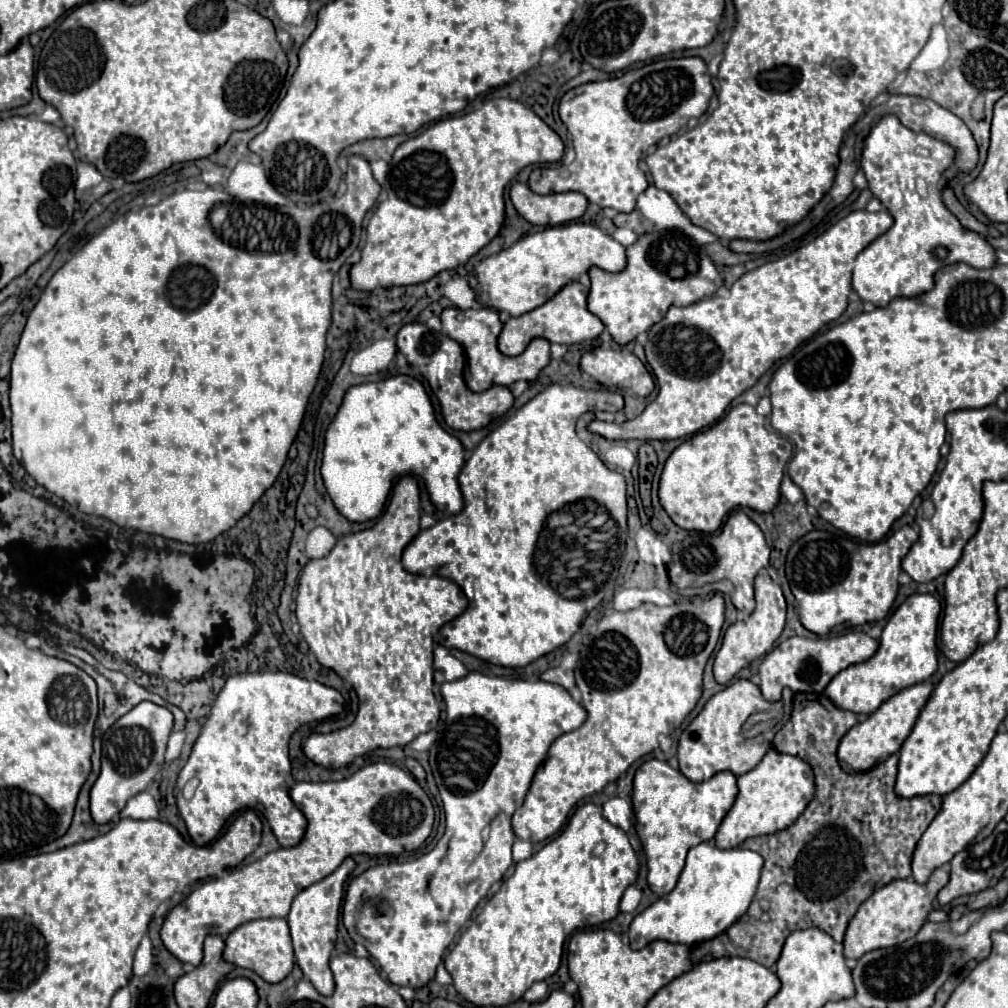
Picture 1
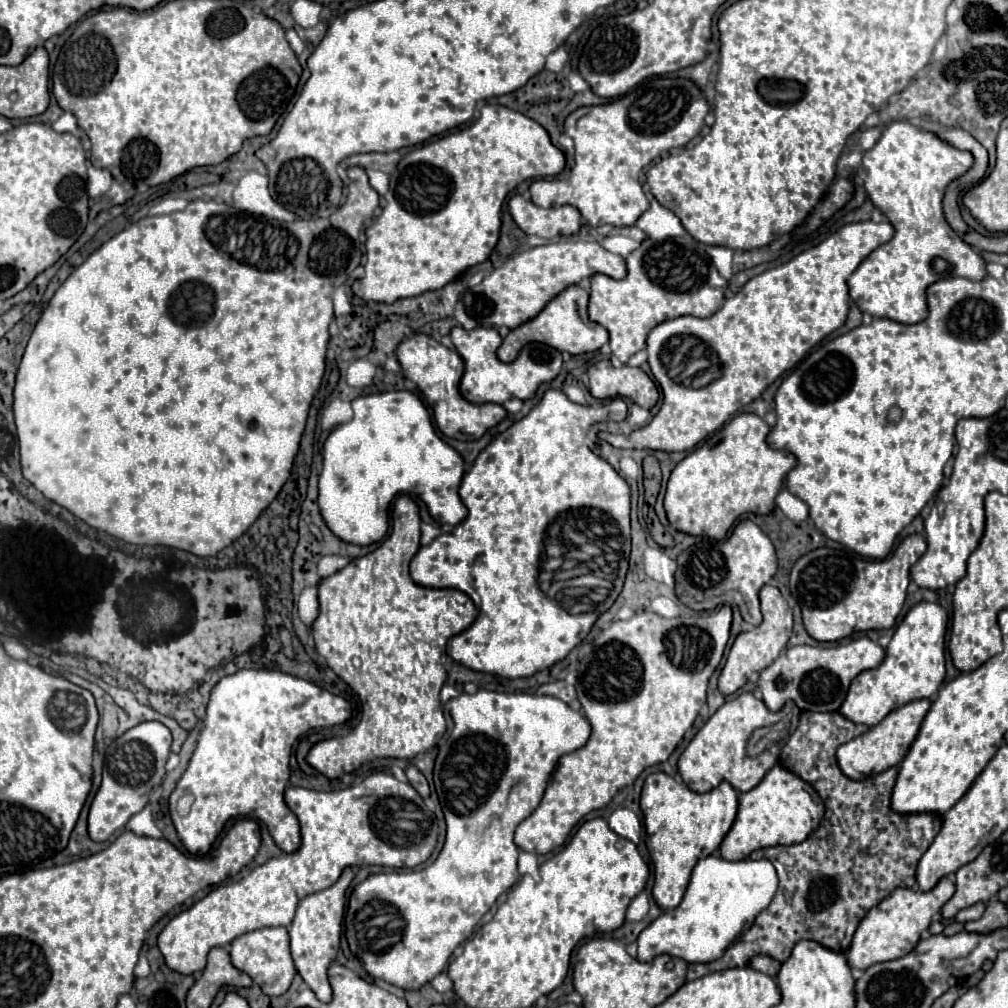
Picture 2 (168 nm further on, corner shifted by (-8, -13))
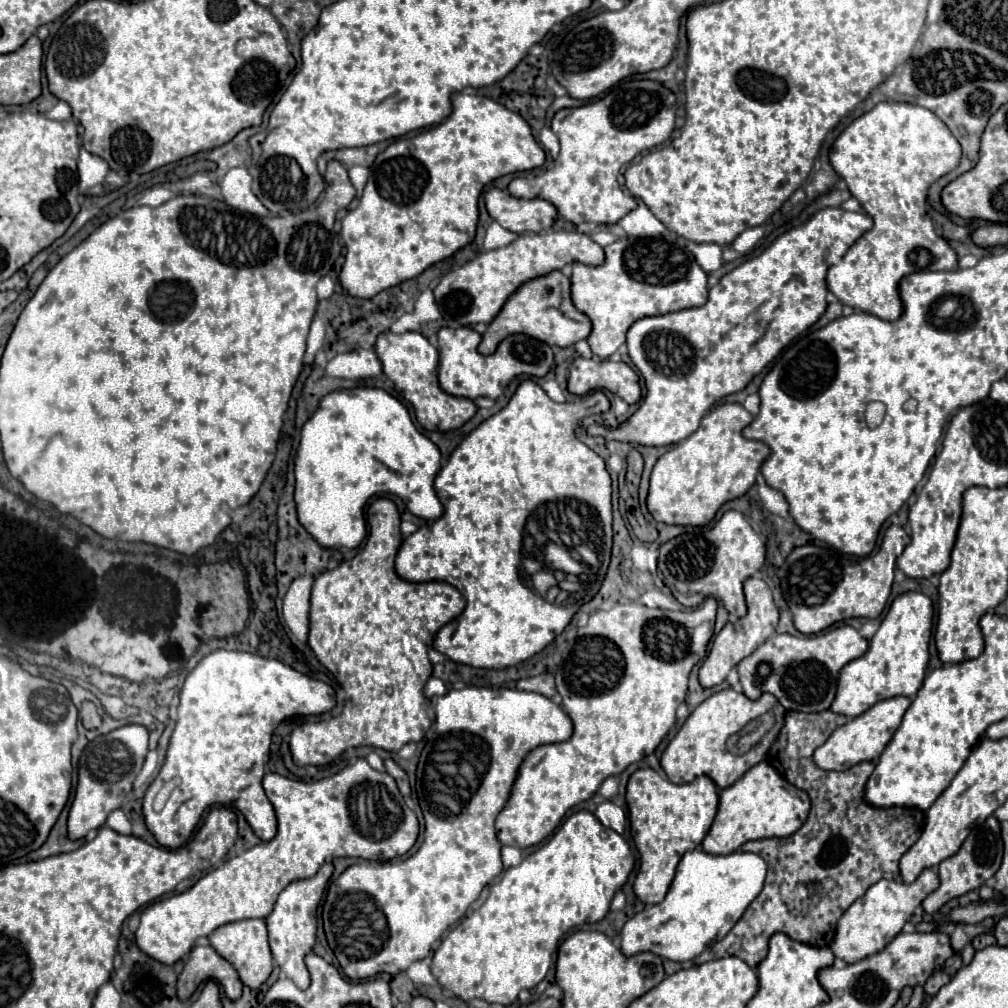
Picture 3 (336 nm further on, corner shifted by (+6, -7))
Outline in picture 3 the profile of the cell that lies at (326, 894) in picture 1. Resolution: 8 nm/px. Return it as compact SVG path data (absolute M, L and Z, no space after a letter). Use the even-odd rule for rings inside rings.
M326 862L320 866L320 870L312 878L290 882L278 896L274 910L266 918L268 926L268 942L272 950L272 958L280 966L280 970L300 988L306 990L310 986L310 974L304 964L304 956L312 950L316 942L316 910L327 890L328 880L332 876L332 862Z

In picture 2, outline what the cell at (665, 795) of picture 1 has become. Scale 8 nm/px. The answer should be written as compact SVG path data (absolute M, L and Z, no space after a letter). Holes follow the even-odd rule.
M654 772L644 782L640 809L644 817L646 846L654 864L652 896L662 910L670 910L680 904L696 860L716 852L722 838L728 834L738 812L738 792L730 782L722 782L706 794L696 794L666 772Z

